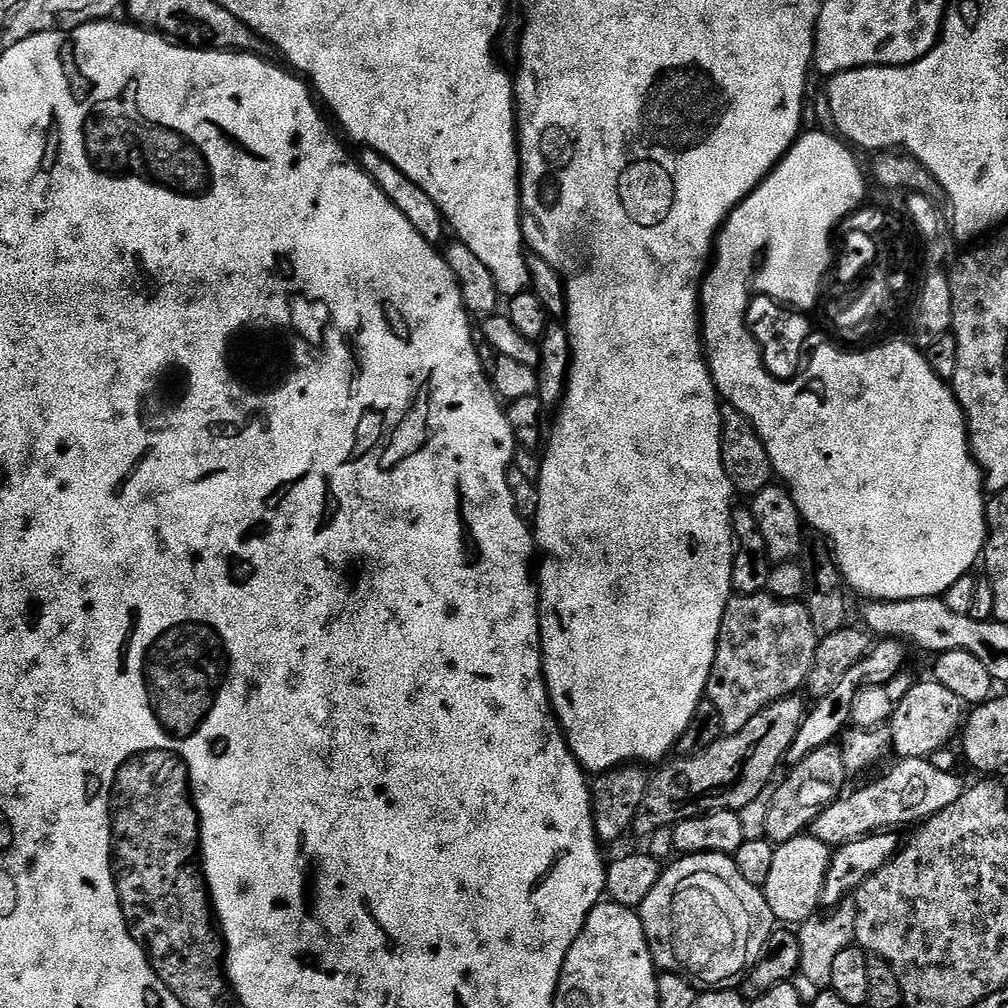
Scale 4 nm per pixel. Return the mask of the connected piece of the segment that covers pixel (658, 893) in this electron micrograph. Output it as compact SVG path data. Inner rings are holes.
M717 852L681 855L673 859L661 871L654 890L646 894L646 902L640 904L638 911L657 969L679 972L701 985L704 983L704 986L724 986L736 982L732 980L738 979L743 972L744 975L751 973L752 967L763 956L768 940L778 924L766 902L763 887L746 882L735 859Z

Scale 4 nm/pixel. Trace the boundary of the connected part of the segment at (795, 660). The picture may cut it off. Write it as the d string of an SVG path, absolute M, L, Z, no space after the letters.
M767 591L749 596L733 595L722 618L706 693L706 698L714 702L718 715L722 717L725 733L742 730L742 726L746 726L746 722L750 722L750 718L757 716L763 708L769 708L785 696L799 693L812 669L817 643L818 635L807 603L779 600L768 595Z

